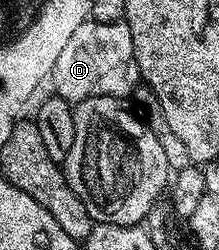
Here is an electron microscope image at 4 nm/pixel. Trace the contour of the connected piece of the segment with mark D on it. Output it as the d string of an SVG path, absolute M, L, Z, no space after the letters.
M89 18L77 26L76 32L57 57L50 79L55 80L54 95L72 102L94 96L127 98L131 91L134 93L135 83L138 85L141 77L133 50L133 34L129 34L127 23L123 20L97 22Z

